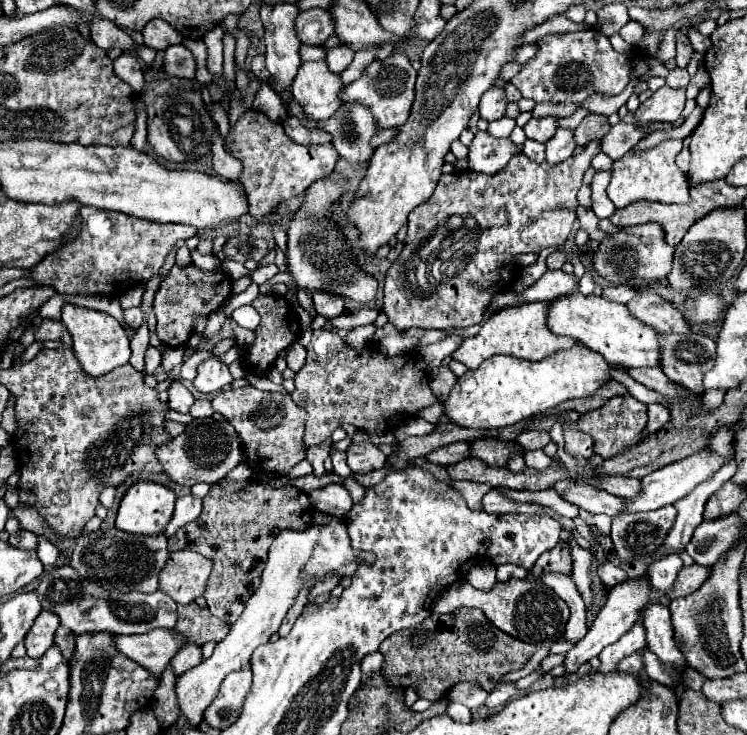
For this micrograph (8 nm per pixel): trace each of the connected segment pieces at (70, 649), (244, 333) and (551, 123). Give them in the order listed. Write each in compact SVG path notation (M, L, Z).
M58 627L58 633L54 637L54 645L60 649L60 653L64 655L64 659L70 663L72 659L72 653L74 653L74 643L76 643L76 635L70 633L70 629L66 627Z
M231 317L228 319L231 322L232 328L234 330L234 336L239 346L245 347L254 342L255 333L253 331L238 326Z
M544 117L544 119L530 119L522 129L526 133L528 139L538 141L538 143L546 143L554 133L556 133L556 117Z

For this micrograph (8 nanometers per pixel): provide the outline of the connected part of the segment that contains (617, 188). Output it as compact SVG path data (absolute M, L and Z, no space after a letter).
M668 139L642 153L626 153L612 165L612 181L608 185L608 197L622 209L634 201L658 201L658 203L690 203L688 179L674 163L674 157L682 149L682 139Z

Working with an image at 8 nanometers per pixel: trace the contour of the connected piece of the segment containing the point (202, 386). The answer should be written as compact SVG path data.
M206 359L198 367L198 375L194 379L194 387L200 393L214 395L214 393L224 391L224 387L228 387L232 381L234 381L234 377L230 375L228 365L220 363L218 359Z

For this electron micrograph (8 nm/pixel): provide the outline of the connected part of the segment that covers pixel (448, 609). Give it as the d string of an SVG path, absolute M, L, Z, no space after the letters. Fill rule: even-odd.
M511 579L506 582L497 582L490 591L482 593L480 589L474 589L467 581L461 581L450 585L432 605L432 613L452 613L458 607L476 607L482 609L484 615L504 633L526 641L540 645L542 641L560 639L564 635L564 627L568 621L568 605L546 585L534 579Z

